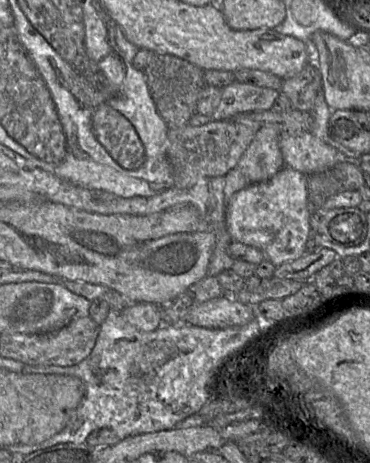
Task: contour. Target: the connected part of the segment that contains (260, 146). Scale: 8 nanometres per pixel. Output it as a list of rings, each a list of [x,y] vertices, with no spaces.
[[[260,127],[236,166],[249,180],[249,185],[270,179],[285,166],[279,141],[276,127]]]

